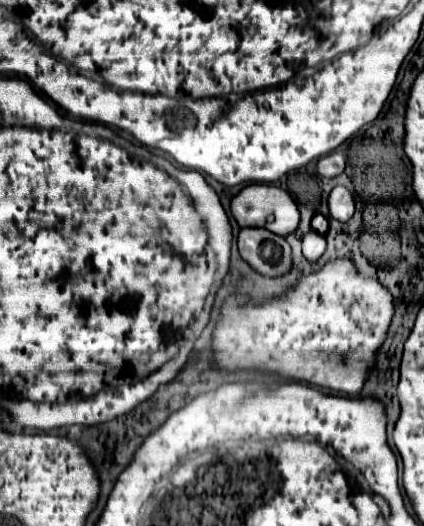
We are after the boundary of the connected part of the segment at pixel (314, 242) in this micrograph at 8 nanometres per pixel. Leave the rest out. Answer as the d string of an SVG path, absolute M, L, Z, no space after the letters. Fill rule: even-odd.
M310 231L306 237L304 237L304 243L302 243L302 251L304 251L304 257L310 261L310 263L316 263L322 253L326 251L326 239L314 231Z

